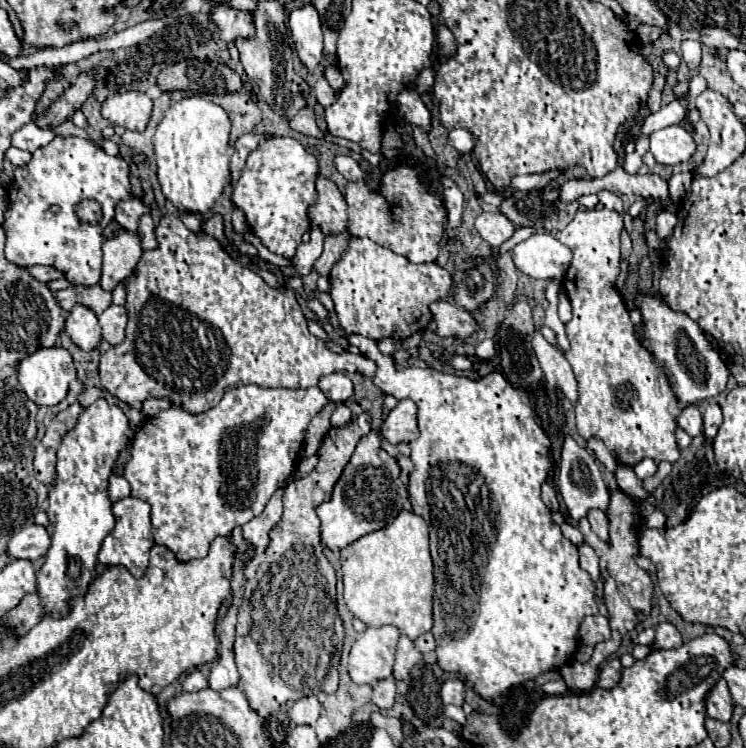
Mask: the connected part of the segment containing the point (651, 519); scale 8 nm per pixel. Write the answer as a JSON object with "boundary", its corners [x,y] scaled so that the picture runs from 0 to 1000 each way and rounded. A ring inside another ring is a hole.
{"boundary":[[[881,676],[867,693],[865,693],[865,706],[889,706],[894,698],[894,690],[889,687],[886,676]]]}

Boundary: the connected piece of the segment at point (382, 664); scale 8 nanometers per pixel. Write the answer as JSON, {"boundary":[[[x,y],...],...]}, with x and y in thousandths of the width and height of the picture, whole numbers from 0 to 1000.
{"boundary":[[[492,840],[473,861],[468,874],[468,904],[476,914],[497,914],[527,901],[535,840]]]}

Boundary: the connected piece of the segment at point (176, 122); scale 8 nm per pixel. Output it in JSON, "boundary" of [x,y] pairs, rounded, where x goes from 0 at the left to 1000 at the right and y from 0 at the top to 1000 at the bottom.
{"boundary":[[[267,126],[235,136],[213,163],[205,190],[210,235],[216,254],[237,281],[277,283],[296,262],[310,238],[307,227],[307,176],[310,160],[304,150]]]}

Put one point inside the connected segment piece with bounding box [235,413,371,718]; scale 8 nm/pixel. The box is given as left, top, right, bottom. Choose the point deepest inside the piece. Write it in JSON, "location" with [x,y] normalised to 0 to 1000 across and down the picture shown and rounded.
{"location":[387,849]}

